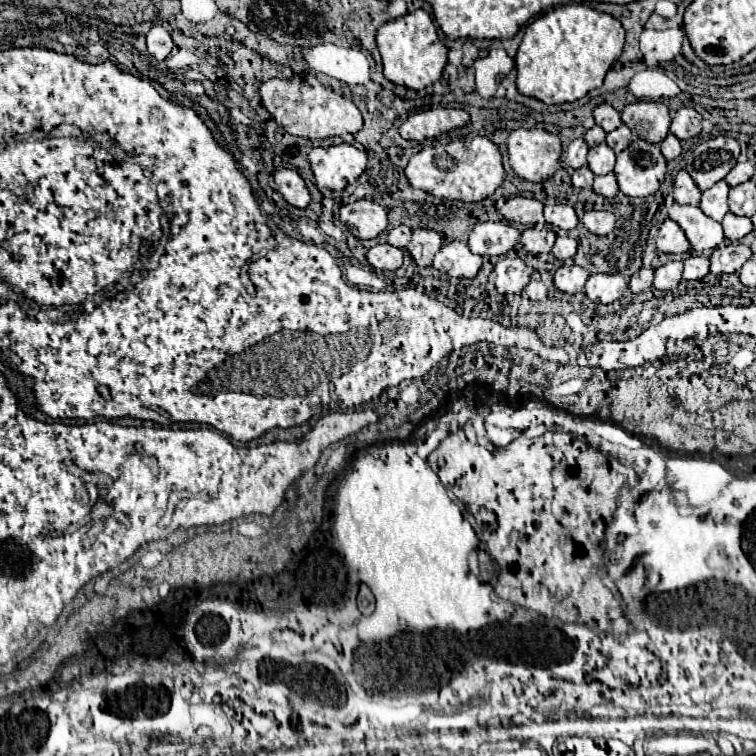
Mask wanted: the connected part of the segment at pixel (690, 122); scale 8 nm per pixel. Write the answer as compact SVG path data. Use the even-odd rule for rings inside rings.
M684 107L684 109L678 109L672 123L670 123L670 133L676 135L678 139L690 139L690 137L696 137L702 129L702 115L692 109L692 107Z

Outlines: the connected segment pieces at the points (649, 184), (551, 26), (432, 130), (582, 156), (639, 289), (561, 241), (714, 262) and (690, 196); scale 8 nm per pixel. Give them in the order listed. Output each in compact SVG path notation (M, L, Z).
M632 141L618 157L614 175L618 187L628 197L654 195L664 183L666 159L660 147L648 141Z
M562 5L562 7L550 9L544 15L540 15L532 25L528 25L528 29L522 37L522 43L514 57L516 71L518 71L516 89L522 95L534 97L546 105L578 101L588 91L598 89L602 85L608 69L620 57L622 47L624 47L624 29L622 29L620 21L614 19L612 15L600 13L586 5Z
M438 107L428 109L416 115L410 115L400 125L400 135L410 141L424 141L438 137L446 131L464 127L470 121L470 115L464 109L452 109L452 107Z
M574 139L568 145L568 151L566 151L566 165L570 165L572 169L586 167L586 153L588 153L586 141L584 139Z
M640 269L638 273L634 273L630 277L630 283L628 283L628 291L630 293L644 293L652 287L652 275L654 275L654 269Z
M560 233L558 237L556 237L556 243L554 243L554 247L552 247L552 255L556 257L556 259L560 259L560 261L568 261L568 259L572 259L574 255L576 255L576 239L574 237L568 237L568 235L564 235L564 233Z
M742 243L716 247L710 255L710 273L724 275L724 273L738 273L740 267L752 257L750 247Z
M678 171L676 179L674 179L674 201L680 205L698 205L700 201L700 189L696 187L696 183L692 183L692 177L688 175L688 171Z

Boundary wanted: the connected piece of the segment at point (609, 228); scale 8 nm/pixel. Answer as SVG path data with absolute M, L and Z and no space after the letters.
M590 211L590 213L584 213L582 223L590 233L598 237L608 237L614 231L616 219L610 211Z

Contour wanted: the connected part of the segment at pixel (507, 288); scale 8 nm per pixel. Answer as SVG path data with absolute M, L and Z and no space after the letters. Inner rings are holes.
M502 257L496 263L494 273L496 273L496 289L502 295L520 293L530 281L530 271L526 269L526 263L520 257Z

